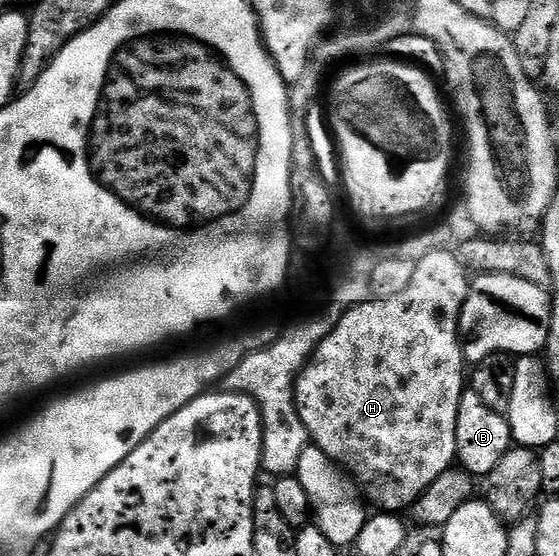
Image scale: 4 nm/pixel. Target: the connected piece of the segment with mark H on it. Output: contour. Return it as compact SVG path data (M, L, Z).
M445 247L431 250L429 254L417 261L415 276L412 277L410 285L401 294L391 295L391 299L373 297L362 301L359 305L348 306L341 316L336 318L333 329L325 336L323 343L319 343L319 347L297 377L295 390L297 410L299 419L303 419L303 427L307 427L310 442L319 446L332 461L336 461L359 486L364 500L370 506L378 505L376 507L378 510L394 515L400 514L402 512L400 509L408 510L419 500L421 492L427 487L431 487L431 483L435 483L435 479L439 479L439 475L443 475L443 471L451 468L457 460L455 423L459 419L459 399L467 388L467 362L461 335L457 331L457 324L470 288L470 274L467 272L465 264L458 259L456 252Z

